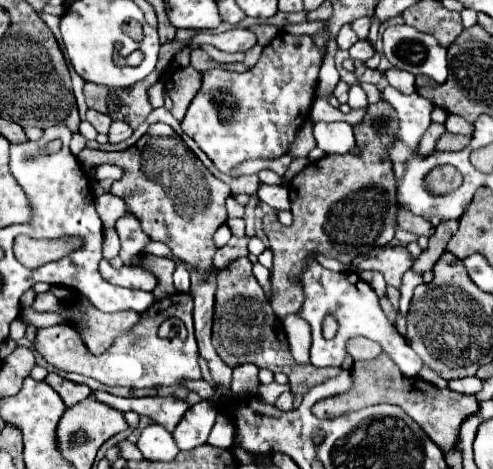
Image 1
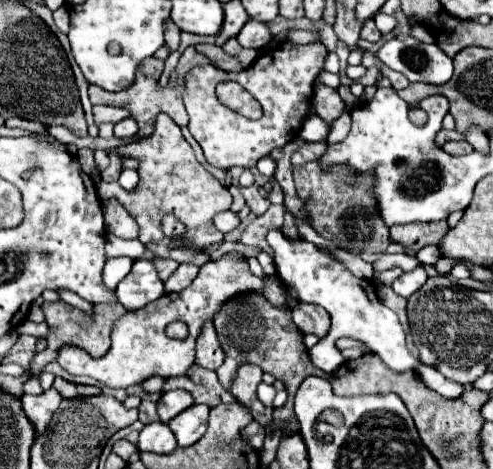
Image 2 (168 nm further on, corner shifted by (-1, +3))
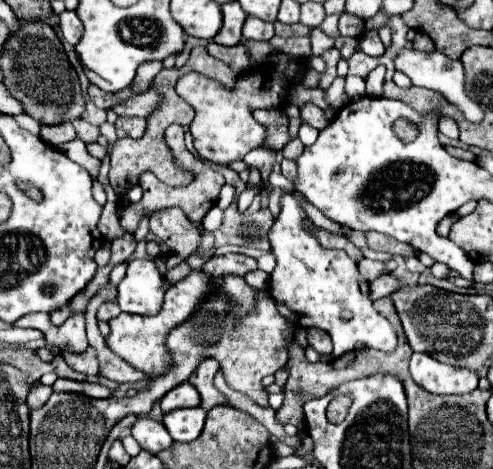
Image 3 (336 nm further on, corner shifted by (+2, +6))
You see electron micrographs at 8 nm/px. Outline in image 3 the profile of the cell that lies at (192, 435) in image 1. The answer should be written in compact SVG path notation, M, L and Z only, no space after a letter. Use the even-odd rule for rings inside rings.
M200 406L184 408L184 410L174 410L170 414L164 414L164 426L168 428L174 442L192 442L200 436L204 418L206 418L204 408Z

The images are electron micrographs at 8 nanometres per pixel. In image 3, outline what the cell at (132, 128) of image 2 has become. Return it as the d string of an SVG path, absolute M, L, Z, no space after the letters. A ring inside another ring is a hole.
M120 116L116 120L116 134L118 138L124 138L124 136L130 136L130 138L140 138L146 130L146 120L144 118L126 118L126 116Z

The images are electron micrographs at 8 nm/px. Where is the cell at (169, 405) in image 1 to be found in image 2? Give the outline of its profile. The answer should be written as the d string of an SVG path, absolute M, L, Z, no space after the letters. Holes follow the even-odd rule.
M175 389L175 391L167 391L161 395L157 409L159 409L159 417L163 423L169 423L175 415L179 415L181 411L185 411L187 407L191 407L195 401L193 397L183 391L183 389Z

